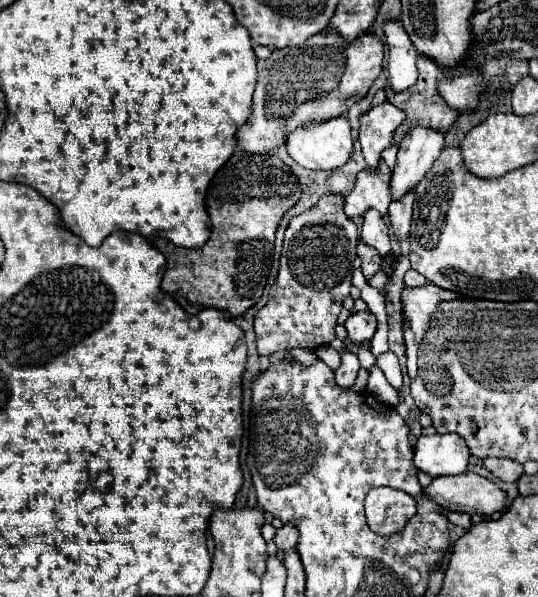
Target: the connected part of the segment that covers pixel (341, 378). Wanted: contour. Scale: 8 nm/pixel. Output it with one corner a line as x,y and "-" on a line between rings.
341,350
341,366
335,370
335,380
339,386
343,388
351,388
355,378
357,378
357,372
361,368
359,364
359,358
357,354
353,354
351,350

